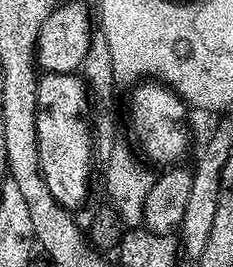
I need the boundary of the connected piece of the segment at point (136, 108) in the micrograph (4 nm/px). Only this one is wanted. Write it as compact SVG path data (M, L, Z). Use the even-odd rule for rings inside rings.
M141 81L131 88L132 101L128 105L128 117L132 121L132 133L136 137L135 148L152 165L176 165L188 151L188 123L184 120L186 104L171 87L159 81Z

